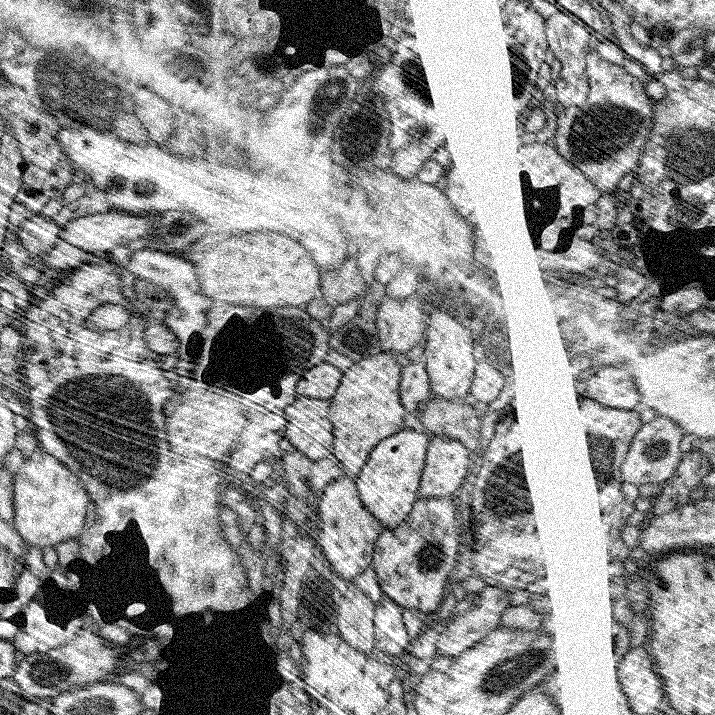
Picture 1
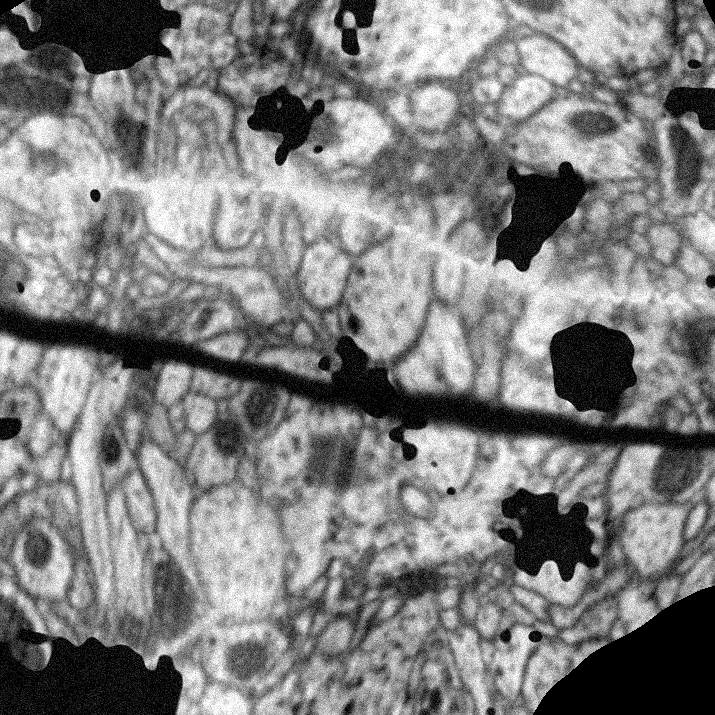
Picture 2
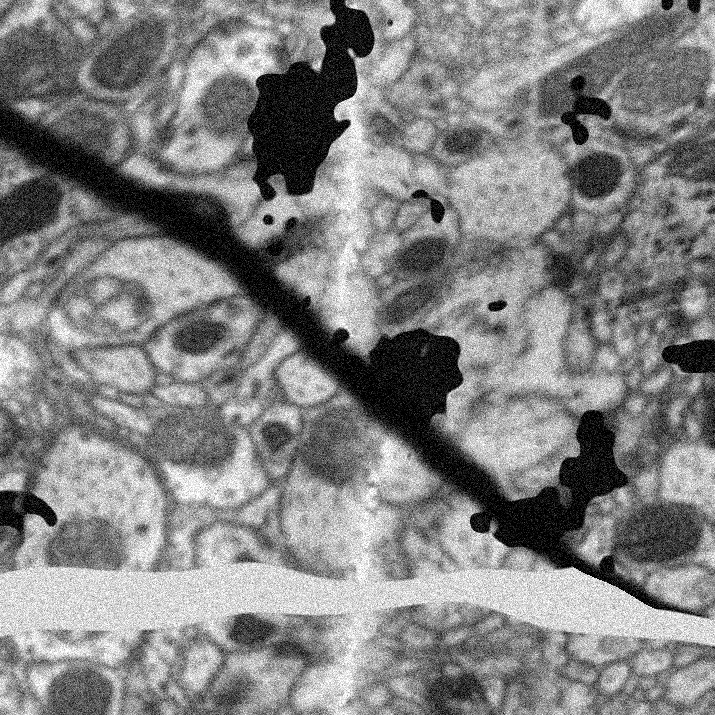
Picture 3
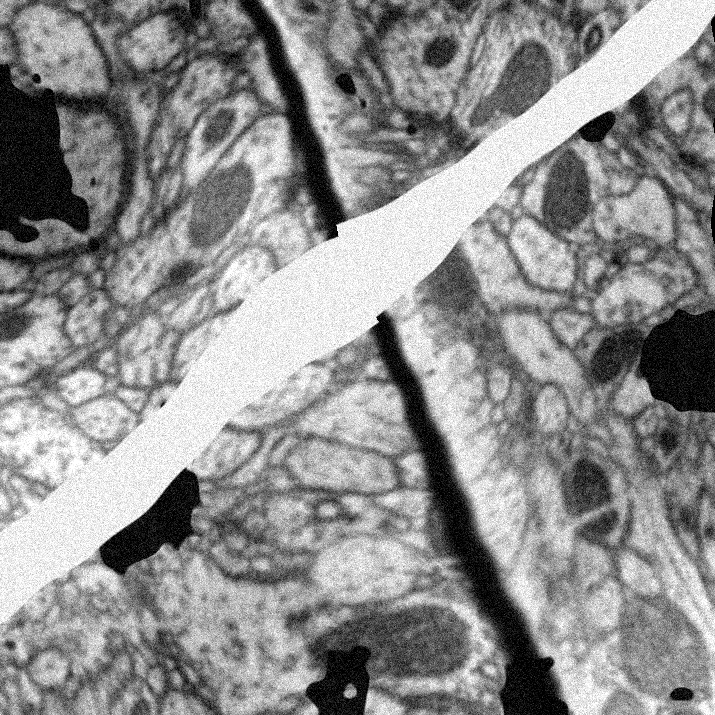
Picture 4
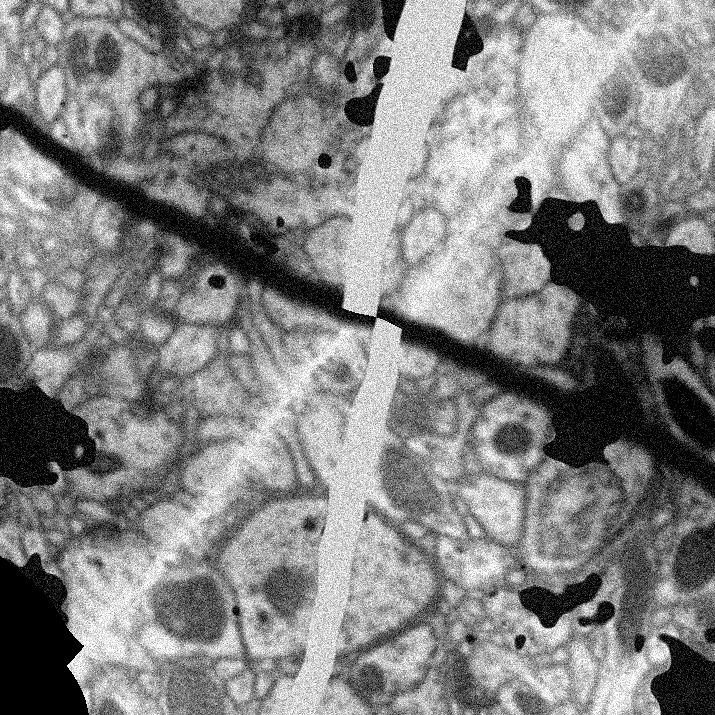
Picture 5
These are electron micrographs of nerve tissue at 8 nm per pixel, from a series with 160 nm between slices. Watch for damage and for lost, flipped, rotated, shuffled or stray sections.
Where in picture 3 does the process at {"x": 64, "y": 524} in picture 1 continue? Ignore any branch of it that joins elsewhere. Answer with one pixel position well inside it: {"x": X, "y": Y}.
{"x": 695, "y": 475}

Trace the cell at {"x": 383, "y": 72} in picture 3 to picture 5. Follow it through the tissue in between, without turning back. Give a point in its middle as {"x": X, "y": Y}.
{"x": 710, "y": 125}

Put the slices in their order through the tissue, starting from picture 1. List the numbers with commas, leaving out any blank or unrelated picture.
1, 4, 2, 5, 3

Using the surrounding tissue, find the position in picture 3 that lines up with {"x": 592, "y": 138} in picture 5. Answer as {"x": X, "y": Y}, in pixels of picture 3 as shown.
{"x": 445, "y": 170}

